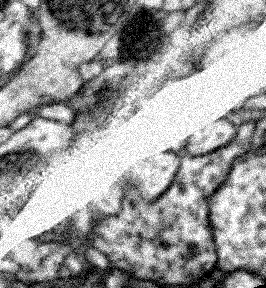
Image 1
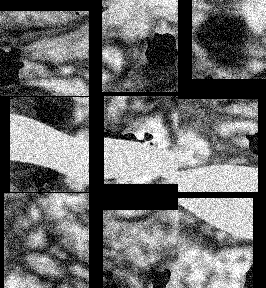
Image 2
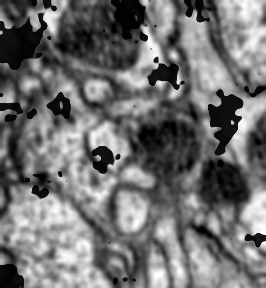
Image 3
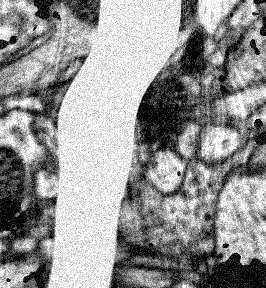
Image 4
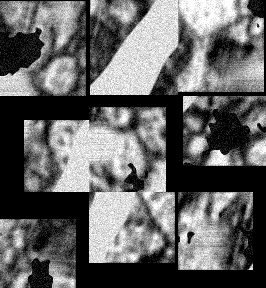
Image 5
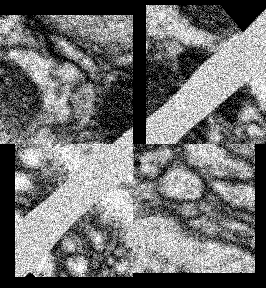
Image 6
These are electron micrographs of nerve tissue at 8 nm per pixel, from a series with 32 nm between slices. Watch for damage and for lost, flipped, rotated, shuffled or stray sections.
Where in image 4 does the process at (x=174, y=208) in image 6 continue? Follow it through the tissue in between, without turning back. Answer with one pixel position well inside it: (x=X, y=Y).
(x=242, y=156)

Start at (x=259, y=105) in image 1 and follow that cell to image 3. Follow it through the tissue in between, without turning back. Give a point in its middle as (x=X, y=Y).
(x=160, y=285)

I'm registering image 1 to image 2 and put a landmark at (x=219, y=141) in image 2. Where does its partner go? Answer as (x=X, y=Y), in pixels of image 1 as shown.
(x=234, y=116)

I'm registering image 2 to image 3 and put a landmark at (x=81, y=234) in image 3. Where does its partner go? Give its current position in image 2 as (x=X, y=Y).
(x=181, y=253)

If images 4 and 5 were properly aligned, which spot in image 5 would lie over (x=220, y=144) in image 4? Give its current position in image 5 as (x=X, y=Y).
(x=58, y=73)

